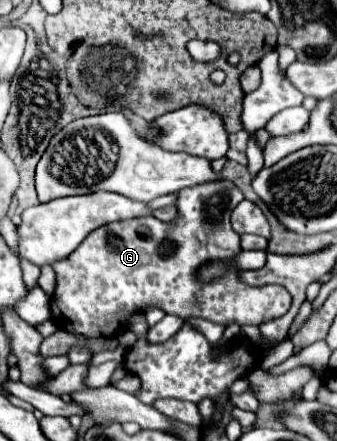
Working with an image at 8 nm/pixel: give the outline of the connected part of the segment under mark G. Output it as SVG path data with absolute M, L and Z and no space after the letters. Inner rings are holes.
M229 181L205 183L177 193L177 219L163 223L149 217L135 217L131 221L113 221L111 225L101 225L91 231L87 239L63 261L53 263L57 273L57 289L51 299L53 321L65 331L73 331L85 337L115 337L127 329L129 317L145 307L157 305L165 313L179 317L205 317L221 325L239 323L239 325L259 325L261 321L275 319L287 313L289 293L283 287L251 287L239 281L240 271L229 271L223 277L212 281L212 297L209 285L203 285L195 279L199 265L211 259L229 259L241 251L239 235L231 229L229 215L233 207L243 201L243 193Z

